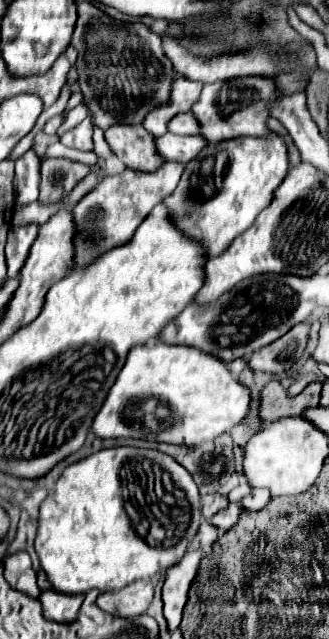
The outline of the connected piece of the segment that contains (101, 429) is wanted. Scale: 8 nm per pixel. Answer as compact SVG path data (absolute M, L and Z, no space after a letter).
M151 343L139 345L129 351L127 363L121 369L105 405L93 419L93 431L103 439L147 439L147 441L165 441L177 445L199 445L203 441L213 441L223 433L229 433L235 425L239 425L251 407L251 391L247 385L237 381L227 363L211 353L203 353L201 349L187 345L167 345L167 343Z

